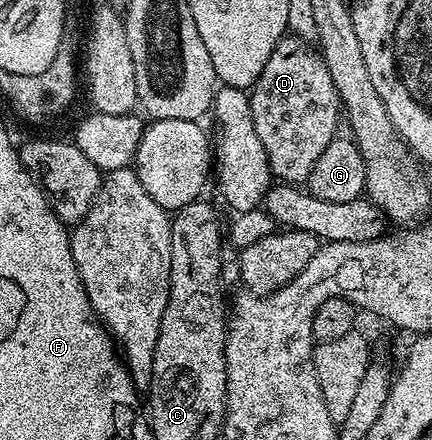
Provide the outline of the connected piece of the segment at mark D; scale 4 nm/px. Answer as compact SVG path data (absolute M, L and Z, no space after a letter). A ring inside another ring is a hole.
M285 35L274 47L270 59L266 59L266 67L262 67L262 75L252 85L252 118L254 131L258 131L258 139L262 139L262 147L266 147L266 159L270 163L273 174L300 173L307 175L318 163L318 155L330 147L330 143L338 136L339 125L342 125L342 106L340 93L334 87L334 79L330 79L330 71L324 62L324 56L315 48L312 49L307 40L295 35Z

